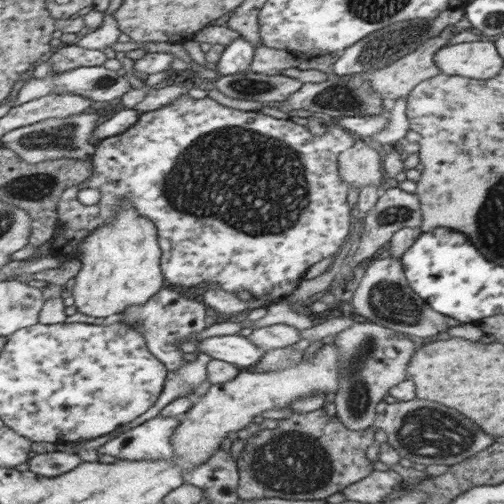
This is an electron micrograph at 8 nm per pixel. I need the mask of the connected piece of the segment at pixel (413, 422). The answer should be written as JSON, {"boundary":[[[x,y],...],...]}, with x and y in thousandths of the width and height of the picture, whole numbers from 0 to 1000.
{"boundary":[[[758,794],[744,815],[740,849],[762,853],[770,863],[770,881],[780,893],[786,893],[796,909],[806,909],[821,921],[847,927],[885,923],[895,929],[980,881],[980,869],[956,857],[952,845],[937,841],[937,833],[869,798],[812,794],[766,802],[766,796]]]}

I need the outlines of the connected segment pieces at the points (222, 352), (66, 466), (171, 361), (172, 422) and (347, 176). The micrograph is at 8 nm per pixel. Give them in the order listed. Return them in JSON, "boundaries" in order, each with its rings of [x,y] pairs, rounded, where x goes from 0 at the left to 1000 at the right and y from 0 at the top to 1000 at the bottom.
{"boundaries":[[[[470,663],[460,667],[425,667],[393,675],[391,692],[419,712],[440,714],[460,726],[492,732],[522,712],[528,700],[520,690],[504,687],[494,671]]],[[[109,895],[95,901],[73,901],[54,921],[56,935],[107,948],[139,937],[151,925],[159,925],[163,917],[151,901]]],[[[325,571],[306,587],[292,603],[282,607],[254,609],[250,617],[234,627],[224,627],[214,637],[234,637],[240,643],[258,645],[262,651],[276,655],[290,671],[294,692],[333,726],[333,738],[353,734],[371,722],[373,714],[367,712],[367,702],[357,694],[361,675],[365,671],[381,671],[381,663],[391,667],[401,655],[409,653],[409,623],[405,623],[409,607],[401,599],[401,607],[365,607],[365,591],[345,579]]],[[[361,821],[351,825],[337,825],[337,829],[325,829],[325,825],[310,823],[306,829],[292,833],[254,853],[254,857],[238,859],[218,875],[206,879],[194,889],[198,903],[218,903],[238,913],[335,913],[343,909],[341,859],[349,851],[349,843],[357,839]]],[[[708,274],[698,292],[675,304],[671,325],[675,351],[694,373],[750,371],[764,355],[754,306],[730,276]]]]}

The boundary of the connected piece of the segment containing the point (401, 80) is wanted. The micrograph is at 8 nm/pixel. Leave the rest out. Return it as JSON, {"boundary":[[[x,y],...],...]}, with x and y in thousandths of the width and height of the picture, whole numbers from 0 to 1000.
{"boundary":[[[885,54],[869,71],[847,77],[845,83],[829,89],[821,101],[792,115],[776,129],[756,137],[732,139],[724,147],[734,159],[734,175],[754,187],[754,194],[762,194],[772,206],[790,194],[806,192],[827,167],[841,159],[857,157],[873,143],[863,125],[865,101],[881,89],[893,87],[891,81],[897,71],[897,60]]]}

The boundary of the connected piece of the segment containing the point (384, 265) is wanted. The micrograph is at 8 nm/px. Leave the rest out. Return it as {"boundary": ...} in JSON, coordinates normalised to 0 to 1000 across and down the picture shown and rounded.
{"boundary":[[[786,510],[742,512],[726,534],[726,552],[708,565],[700,587],[700,605],[714,635],[734,637],[786,663],[821,665],[833,671],[861,667],[893,647],[915,643],[873,619],[861,619],[843,595],[817,577],[802,544],[796,518]]]}

